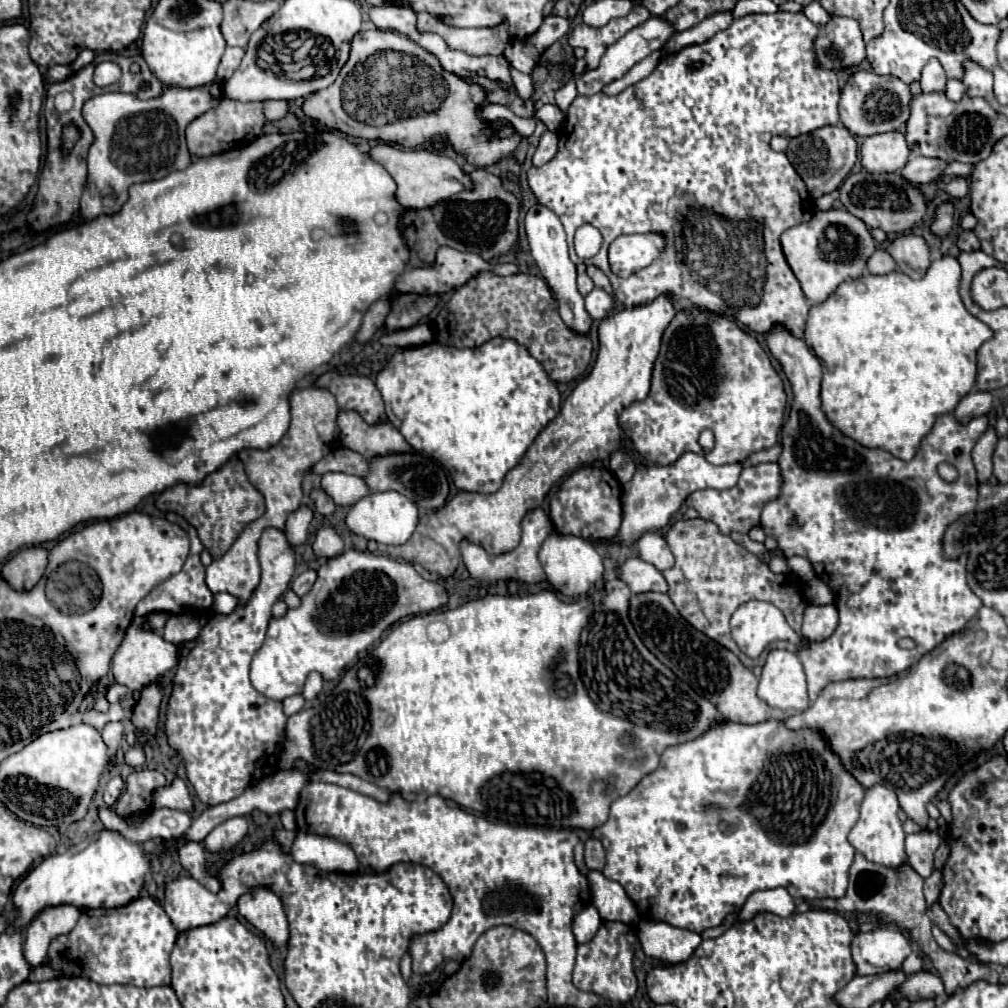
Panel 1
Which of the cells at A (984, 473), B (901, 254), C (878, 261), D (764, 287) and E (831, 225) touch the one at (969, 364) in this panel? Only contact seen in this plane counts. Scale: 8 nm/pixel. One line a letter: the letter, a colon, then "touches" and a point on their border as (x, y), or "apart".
A: apart
B: touches (916, 278)
C: touches (881, 274)
D: touches (806, 321)
E: touches (838, 287)

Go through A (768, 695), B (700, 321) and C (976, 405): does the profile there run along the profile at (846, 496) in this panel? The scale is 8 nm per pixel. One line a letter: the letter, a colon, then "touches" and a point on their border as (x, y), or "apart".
A: touches (804, 674)
B: touches (782, 426)
C: touches (968, 421)

